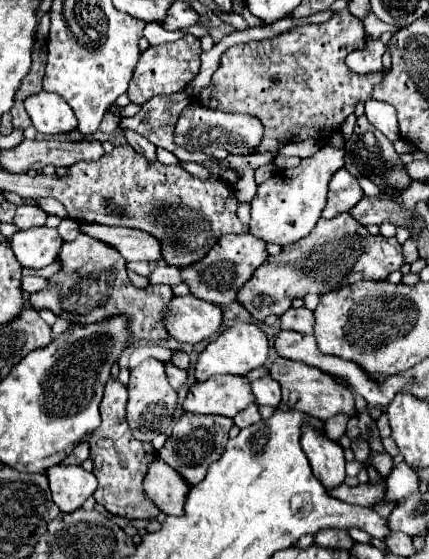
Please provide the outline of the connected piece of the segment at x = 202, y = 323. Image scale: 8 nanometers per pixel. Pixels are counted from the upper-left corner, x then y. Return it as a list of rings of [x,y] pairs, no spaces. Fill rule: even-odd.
[[[183,295],[169,301],[163,319],[169,337],[181,343],[199,343],[217,333],[223,315],[217,305]]]

